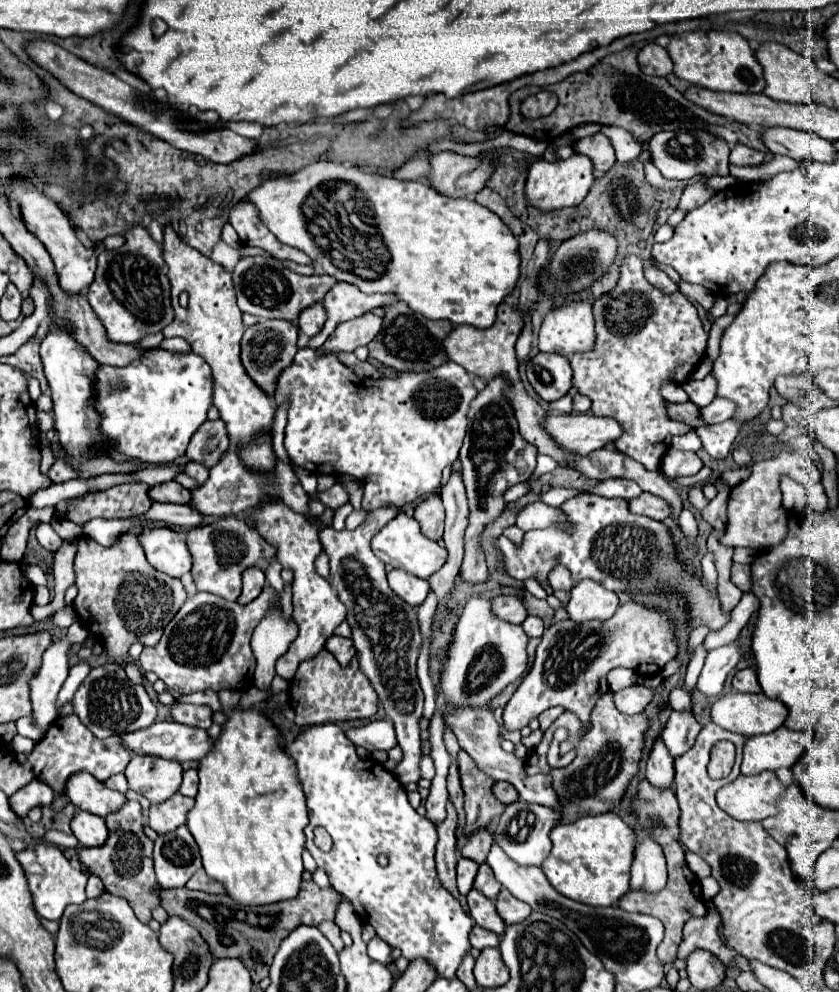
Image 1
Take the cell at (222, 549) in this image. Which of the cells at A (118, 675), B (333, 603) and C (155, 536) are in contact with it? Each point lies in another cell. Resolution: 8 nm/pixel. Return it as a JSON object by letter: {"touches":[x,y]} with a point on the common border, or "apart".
{"A":"apart","B":{"touches":[263,538]},"C":{"touches":[189,552]}}

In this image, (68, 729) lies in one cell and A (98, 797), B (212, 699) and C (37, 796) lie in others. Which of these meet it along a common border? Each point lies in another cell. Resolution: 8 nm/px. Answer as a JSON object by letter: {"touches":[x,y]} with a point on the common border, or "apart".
{"A":{"touches":[76,773]},"B":"apart","C":{"touches":[48,788]}}

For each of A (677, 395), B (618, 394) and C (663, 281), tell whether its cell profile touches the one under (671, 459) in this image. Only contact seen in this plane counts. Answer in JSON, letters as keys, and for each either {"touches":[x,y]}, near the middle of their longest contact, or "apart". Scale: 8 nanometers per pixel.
{"A":"apart","B":{"touches":[661,458]},"C":"apart"}

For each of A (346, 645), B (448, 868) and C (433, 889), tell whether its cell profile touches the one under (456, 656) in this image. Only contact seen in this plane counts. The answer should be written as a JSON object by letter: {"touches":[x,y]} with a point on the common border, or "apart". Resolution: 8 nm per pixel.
{"A":"apart","B":{"touches":[445,814]},"C":{"touches":[429,820]}}

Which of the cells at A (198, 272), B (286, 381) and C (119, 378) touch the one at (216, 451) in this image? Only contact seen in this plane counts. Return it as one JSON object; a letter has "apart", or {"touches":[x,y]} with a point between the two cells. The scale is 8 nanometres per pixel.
{"A":{"touches":[226,431]},"B":"apart","C":{"touches":[192,435]}}

